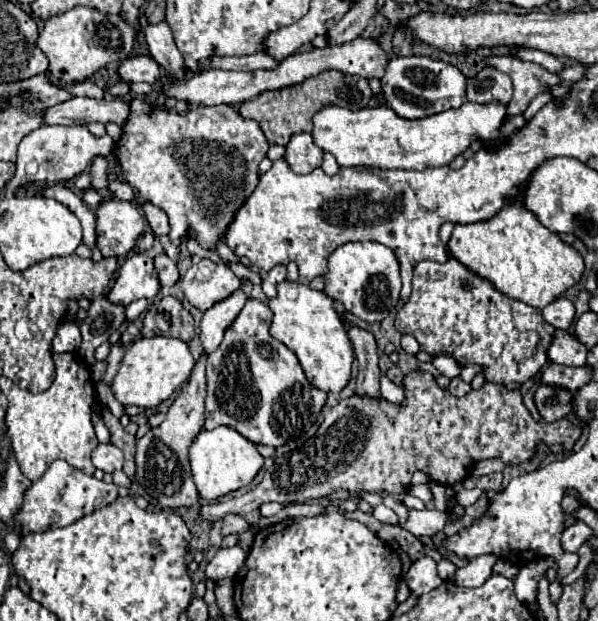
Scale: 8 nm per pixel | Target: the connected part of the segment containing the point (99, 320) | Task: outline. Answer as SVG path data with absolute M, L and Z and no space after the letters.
M98 296L92 300L86 320L80 322L82 344L78 354L92 366L96 364L94 352L96 348L108 340L112 332L116 332L126 320L126 308L122 304L114 304L106 300L106 296Z

